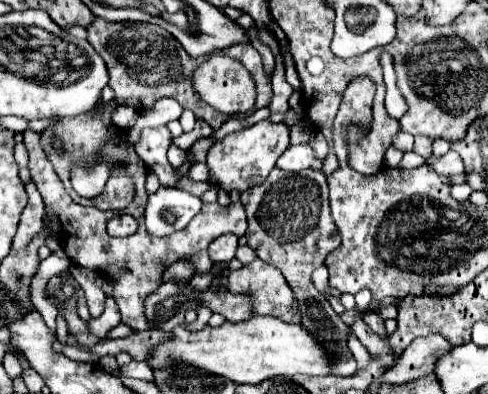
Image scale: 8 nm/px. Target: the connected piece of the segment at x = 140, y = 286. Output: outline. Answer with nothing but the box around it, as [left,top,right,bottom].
[23,130,247,330]

